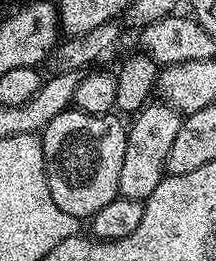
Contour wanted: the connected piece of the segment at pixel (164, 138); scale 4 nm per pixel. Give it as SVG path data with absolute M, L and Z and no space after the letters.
M150 101L132 116L133 124L128 124L125 136L127 137L127 150L123 152L123 170L119 173L119 196L122 199L140 199L142 201L149 198L151 193L155 193L155 185L165 178L167 172L167 153L171 153L171 144L175 141L175 136L179 134L181 128L181 112L169 106L164 101Z

